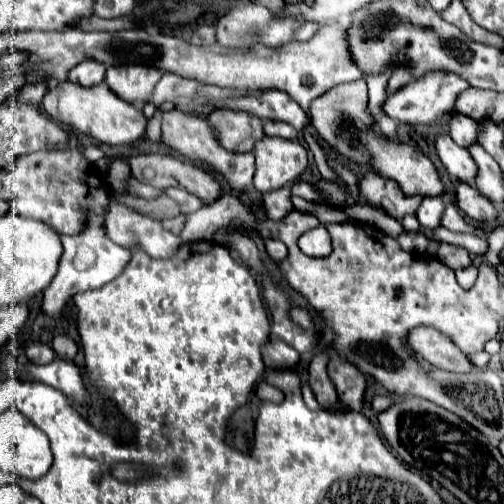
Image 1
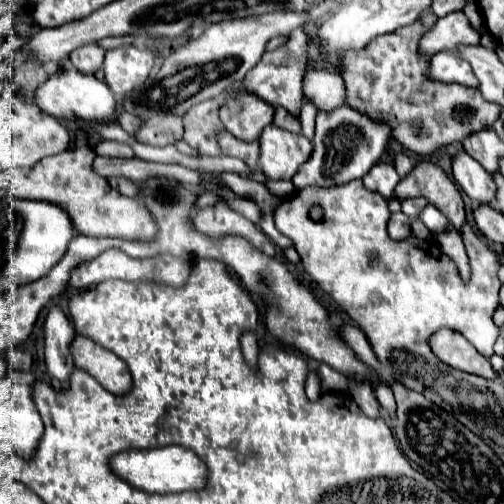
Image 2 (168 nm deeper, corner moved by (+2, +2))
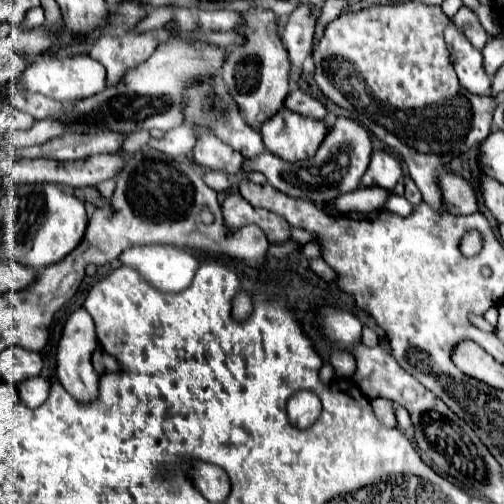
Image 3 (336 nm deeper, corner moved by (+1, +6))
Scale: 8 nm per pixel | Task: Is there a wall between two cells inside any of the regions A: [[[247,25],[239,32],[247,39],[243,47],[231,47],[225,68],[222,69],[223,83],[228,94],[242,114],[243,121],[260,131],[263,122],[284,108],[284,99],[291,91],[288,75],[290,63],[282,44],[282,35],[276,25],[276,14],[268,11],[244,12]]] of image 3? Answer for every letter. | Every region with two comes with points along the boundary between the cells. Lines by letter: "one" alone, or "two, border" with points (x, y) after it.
A: one

